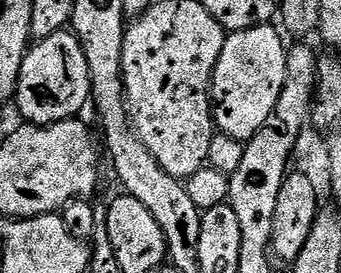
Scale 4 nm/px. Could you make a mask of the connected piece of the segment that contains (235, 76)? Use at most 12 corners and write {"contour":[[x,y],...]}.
{"contour":[[275,25],[228,34],[211,78],[213,118],[252,139],[285,85]]}

